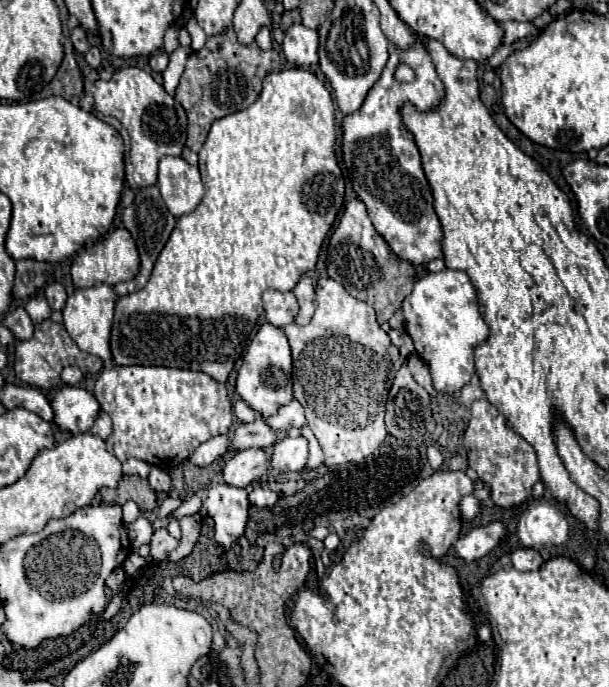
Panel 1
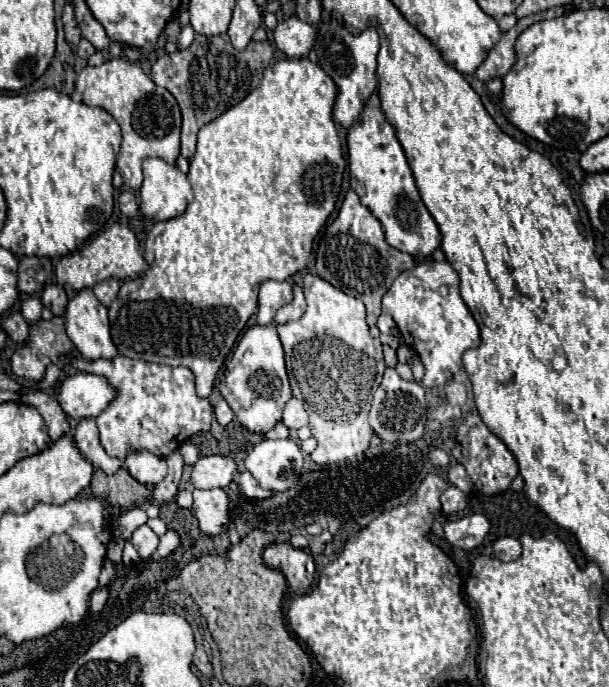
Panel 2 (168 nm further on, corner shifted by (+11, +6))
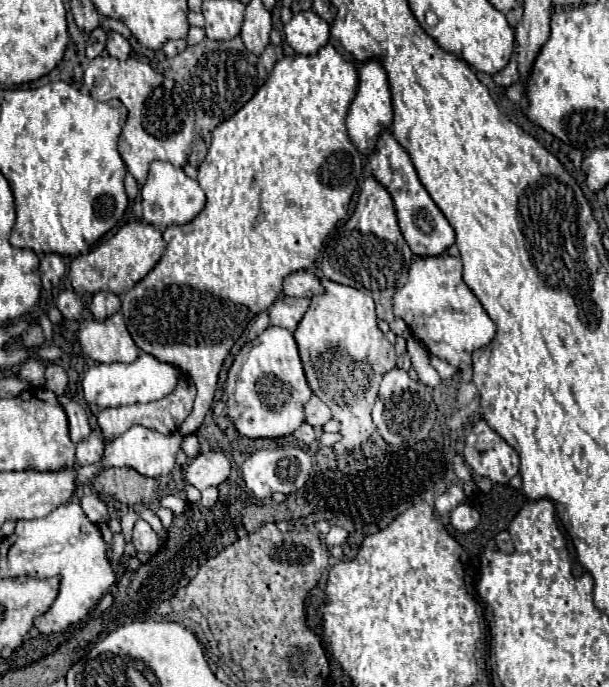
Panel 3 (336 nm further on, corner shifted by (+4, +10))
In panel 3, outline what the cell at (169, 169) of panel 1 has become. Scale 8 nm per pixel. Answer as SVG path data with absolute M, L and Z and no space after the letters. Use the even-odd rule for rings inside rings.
M155 160L149 168L147 182L141 190L141 204L143 204L143 220L157 228L167 228L173 224L189 224L205 206L205 192L201 186L185 176L181 168L175 168L171 162Z

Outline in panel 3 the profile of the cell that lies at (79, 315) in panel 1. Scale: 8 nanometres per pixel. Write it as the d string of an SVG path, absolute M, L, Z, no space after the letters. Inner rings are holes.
M121 312L109 316L103 322L93 318L83 320L79 328L79 344L83 352L99 364L135 362L141 352L127 332Z

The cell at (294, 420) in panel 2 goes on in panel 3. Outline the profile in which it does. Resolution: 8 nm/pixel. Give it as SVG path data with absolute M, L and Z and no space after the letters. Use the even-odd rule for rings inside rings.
M313 396L313 398L307 402L305 412L307 412L307 422L309 422L313 428L317 428L317 430L321 430L323 424L327 424L327 422L331 420L331 410L329 410L329 406L327 406L323 400L319 400L317 396Z

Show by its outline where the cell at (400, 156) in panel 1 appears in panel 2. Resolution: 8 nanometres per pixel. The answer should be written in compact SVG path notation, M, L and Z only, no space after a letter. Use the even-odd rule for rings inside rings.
M372 92L366 102L358 122L348 128L346 140L352 190L360 196L360 202L374 214L374 218L380 220L386 242L400 252L412 254L414 258L430 256L440 246L440 232L418 194L412 170L396 138L396 130L386 120L376 92Z

